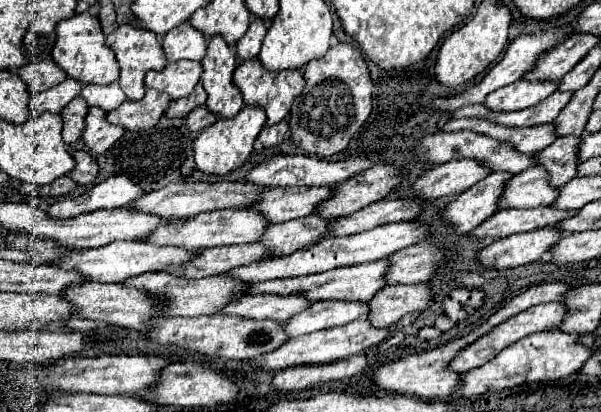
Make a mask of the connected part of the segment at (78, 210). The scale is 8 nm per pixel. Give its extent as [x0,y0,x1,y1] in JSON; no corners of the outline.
[47,176,143,218]

